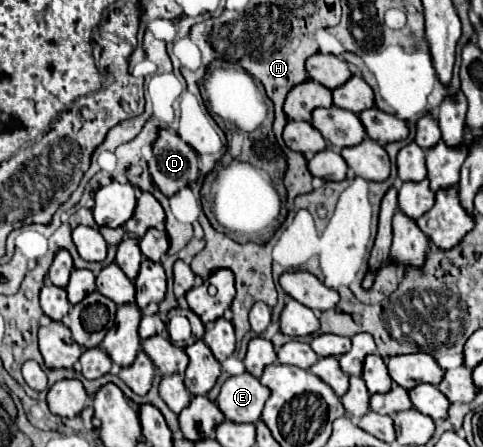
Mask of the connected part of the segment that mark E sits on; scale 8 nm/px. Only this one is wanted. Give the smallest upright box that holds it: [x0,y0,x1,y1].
[216,372,270,424]

